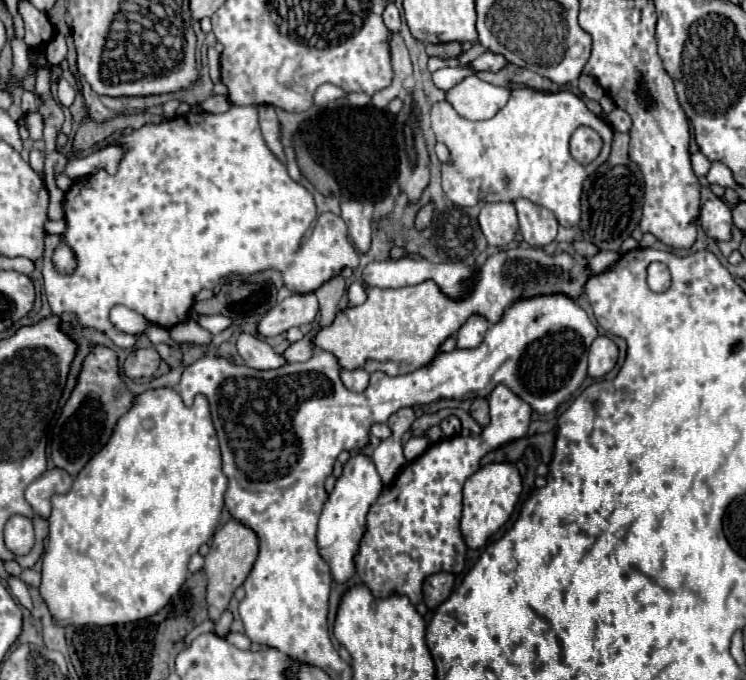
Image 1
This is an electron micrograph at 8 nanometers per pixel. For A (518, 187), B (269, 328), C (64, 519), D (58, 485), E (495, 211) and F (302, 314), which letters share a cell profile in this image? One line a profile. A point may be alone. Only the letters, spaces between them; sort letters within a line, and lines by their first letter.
A
B F
C
D
E

